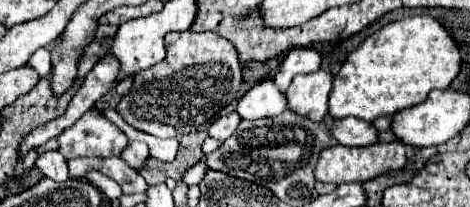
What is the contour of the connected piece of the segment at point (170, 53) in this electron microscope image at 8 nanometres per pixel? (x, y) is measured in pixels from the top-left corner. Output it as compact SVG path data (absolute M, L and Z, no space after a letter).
M171 32L167 34L167 58L151 68L155 80L135 80L131 92L121 98L117 112L129 126L141 132L153 134L157 138L181 138L187 132L193 132L199 126L207 124L217 112L221 112L237 98L237 92L243 82L241 68L243 66L239 54L229 40L223 40L213 32Z

